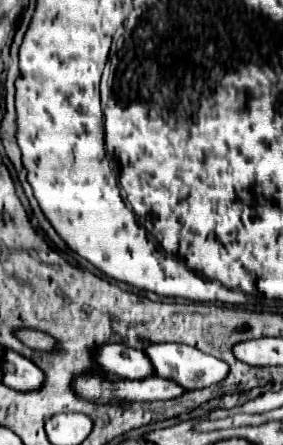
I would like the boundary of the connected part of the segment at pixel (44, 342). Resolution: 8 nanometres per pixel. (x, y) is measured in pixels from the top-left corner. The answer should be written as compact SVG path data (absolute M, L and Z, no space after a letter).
M18 329L18 331L16 331L16 337L18 337L24 345L28 345L28 347L32 347L32 349L52 351L52 347L54 347L54 339L48 337L46 333L42 333L42 331L38 331L38 329Z

